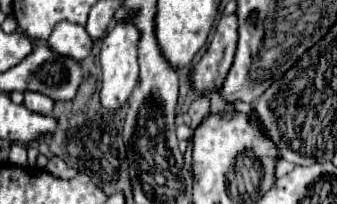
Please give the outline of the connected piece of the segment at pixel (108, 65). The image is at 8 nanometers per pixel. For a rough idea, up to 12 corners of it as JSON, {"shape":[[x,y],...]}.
{"shape":[[118,22],[100,50],[100,98],[118,110],[138,80],[142,32]]}

